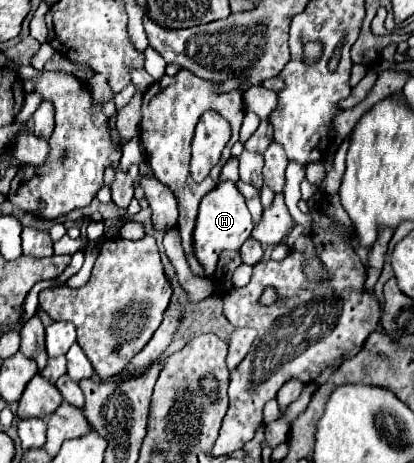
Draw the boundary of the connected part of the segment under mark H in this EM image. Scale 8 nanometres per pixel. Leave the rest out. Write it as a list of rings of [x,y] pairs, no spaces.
[[[223,181],[221,185],[217,185],[217,189],[207,193],[199,205],[199,213],[197,213],[197,221],[193,229],[193,255],[197,255],[199,265],[203,267],[203,273],[207,277],[213,277],[217,269],[219,253],[227,249],[239,251],[245,239],[249,239],[251,229],[253,229],[251,213],[233,181]]]

